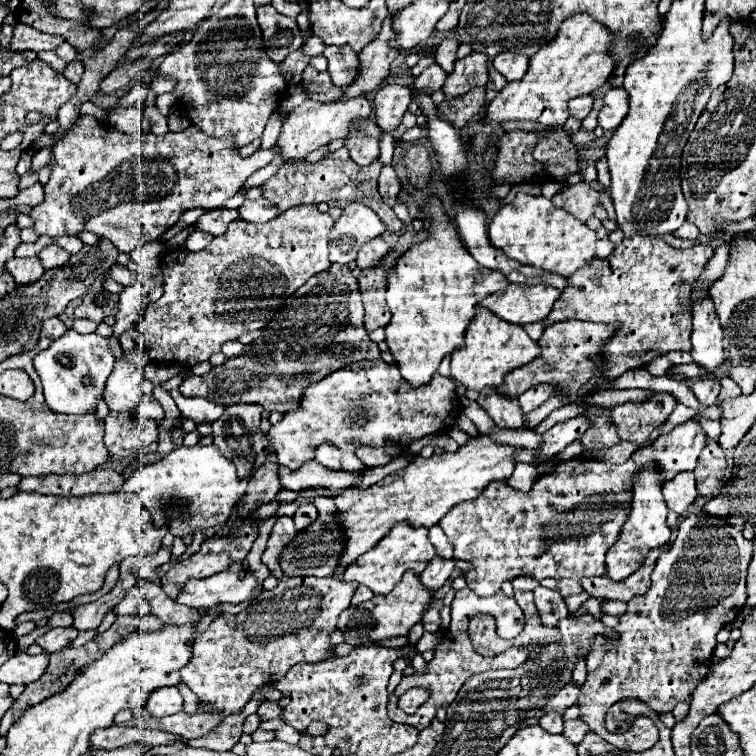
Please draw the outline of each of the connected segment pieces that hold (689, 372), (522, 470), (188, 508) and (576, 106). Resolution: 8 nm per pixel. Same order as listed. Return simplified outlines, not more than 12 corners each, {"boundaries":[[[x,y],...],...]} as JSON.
{"boundaries":[[[695,363],[672,367],[667,376],[682,374],[686,378],[705,375],[705,370]],[[515,464],[507,484],[515,490],[529,490],[537,478],[537,466]],[[211,446],[139,468],[135,492],[175,536],[225,524],[249,478]],[[577,96],[567,104],[569,116],[583,120],[591,112],[593,98]]]}

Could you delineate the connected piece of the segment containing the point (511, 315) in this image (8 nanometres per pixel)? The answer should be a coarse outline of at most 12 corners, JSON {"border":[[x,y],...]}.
{"border":[[509,284],[481,300],[505,322],[541,322],[561,290]]}

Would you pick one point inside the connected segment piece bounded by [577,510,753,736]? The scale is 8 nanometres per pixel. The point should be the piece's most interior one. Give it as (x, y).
(666, 638)

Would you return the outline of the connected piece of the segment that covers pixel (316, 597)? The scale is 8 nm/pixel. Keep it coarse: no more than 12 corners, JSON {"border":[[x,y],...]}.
{"border":[[281,578],[193,644],[183,682],[225,714],[335,658],[357,582]]}

